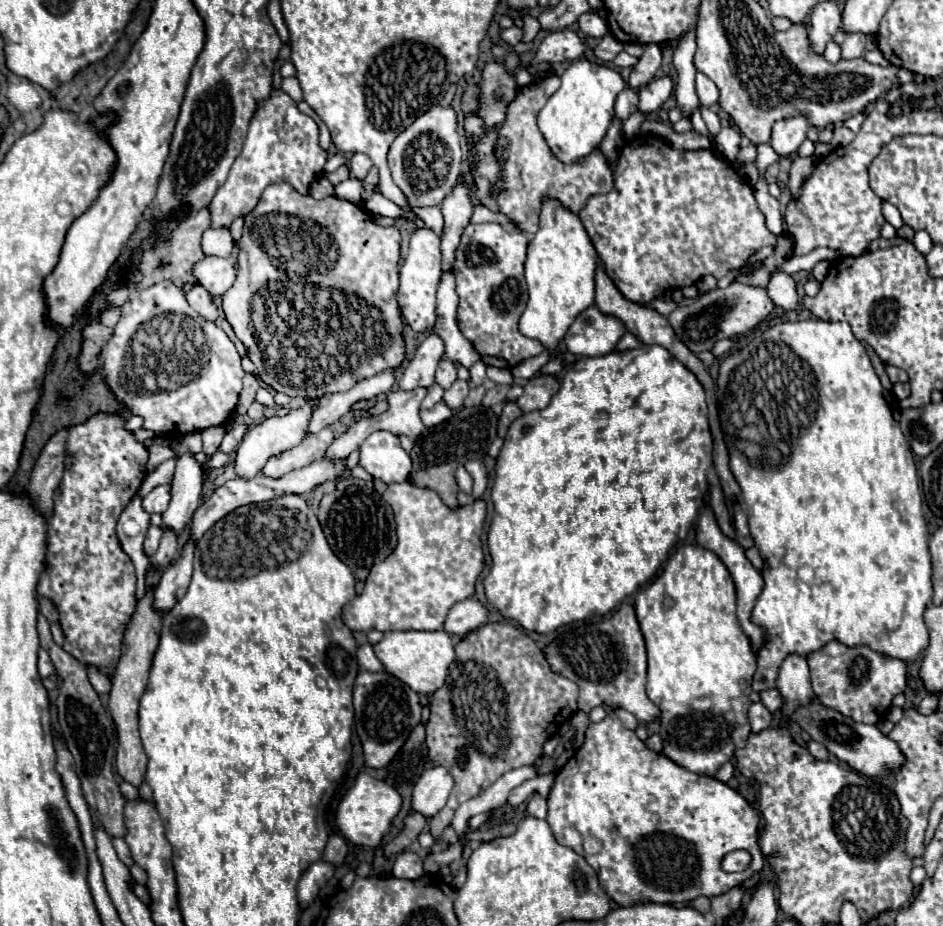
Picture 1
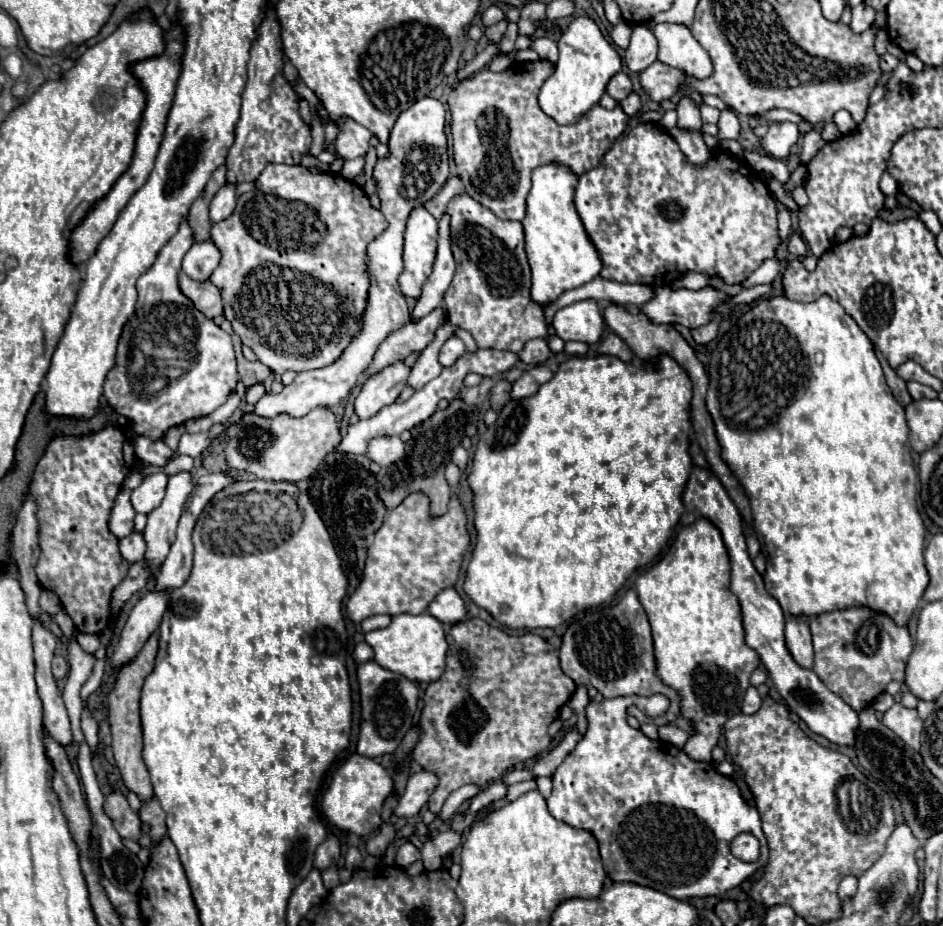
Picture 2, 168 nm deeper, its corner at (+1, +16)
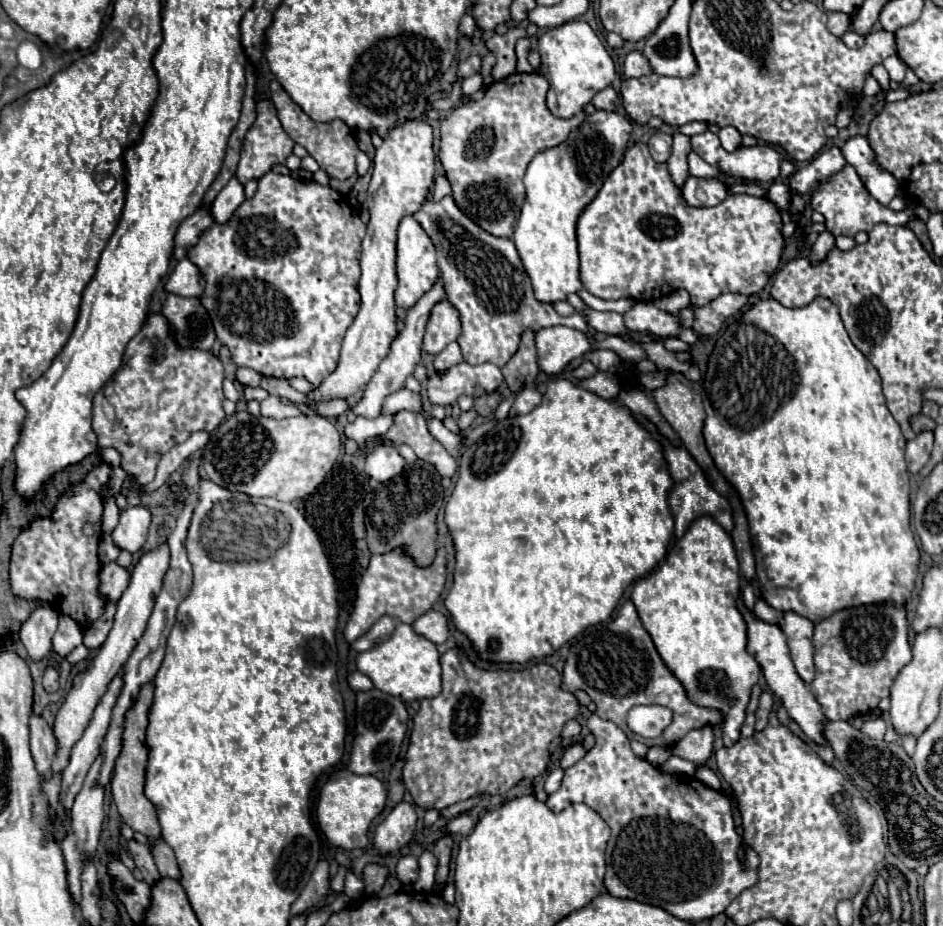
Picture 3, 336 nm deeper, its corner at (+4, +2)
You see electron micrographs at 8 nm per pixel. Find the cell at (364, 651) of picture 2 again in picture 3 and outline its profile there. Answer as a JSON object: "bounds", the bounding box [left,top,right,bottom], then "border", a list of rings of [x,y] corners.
{"bounds":[348,671,373,691],"border":[[[359,671],[352,672],[348,677],[348,682],[350,687],[355,691],[365,691],[371,690],[373,688],[373,682],[367,678],[364,674]]]}

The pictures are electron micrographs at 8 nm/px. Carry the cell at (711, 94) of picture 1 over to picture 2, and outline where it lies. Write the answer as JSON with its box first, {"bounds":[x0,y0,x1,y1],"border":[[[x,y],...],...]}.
{"bounds":[652,24,712,80],"border":[[[656,24],[652,28],[658,38],[658,60],[684,70],[688,76],[704,80],[712,76],[712,60],[708,52],[696,42],[692,32],[680,24]]]}

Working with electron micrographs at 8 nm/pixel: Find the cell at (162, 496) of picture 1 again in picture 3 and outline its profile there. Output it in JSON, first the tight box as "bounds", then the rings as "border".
{"bounds":[111,506,151,554],"border":[[[133,506],[121,512],[119,524],[111,532],[113,544],[119,550],[127,550],[131,554],[139,552],[147,540],[149,534],[149,524],[151,524],[151,512],[143,506]]]}

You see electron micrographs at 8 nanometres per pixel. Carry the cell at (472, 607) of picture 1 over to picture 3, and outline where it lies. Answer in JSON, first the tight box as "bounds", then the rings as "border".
{"bounds":[413,610,449,644],"border":[[[429,610],[423,616],[419,616],[413,622],[413,630],[417,634],[421,634],[423,638],[431,640],[433,644],[443,644],[447,640],[447,636],[449,636],[447,618],[441,612],[435,612],[435,610]]]}

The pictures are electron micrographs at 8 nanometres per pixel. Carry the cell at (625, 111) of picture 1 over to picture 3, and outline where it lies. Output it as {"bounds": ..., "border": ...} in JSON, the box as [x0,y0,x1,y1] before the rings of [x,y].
{"bounds":[591,86,619,110],"border":[[[607,86],[605,90],[599,90],[595,96],[593,96],[593,102],[591,102],[595,108],[599,110],[617,110],[619,106],[619,98],[615,94],[615,90],[611,86]]]}

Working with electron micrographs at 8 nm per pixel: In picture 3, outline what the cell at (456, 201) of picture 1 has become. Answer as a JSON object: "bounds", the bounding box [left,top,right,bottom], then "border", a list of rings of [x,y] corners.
{"bounds":[353,282,445,418],"border":[[[437,282],[437,284],[435,284],[435,286],[433,286],[433,288],[431,288],[431,290],[429,290],[429,292],[427,292],[411,310],[409,310],[409,312],[407,312],[403,330],[399,332],[397,340],[391,344],[389,354],[381,360],[377,372],[373,374],[371,382],[369,382],[367,388],[365,388],[363,398],[353,406],[353,412],[355,412],[357,416],[363,416],[363,418],[377,418],[377,416],[381,414],[383,400],[385,400],[389,394],[393,394],[393,392],[397,392],[397,390],[403,388],[405,378],[407,378],[409,374],[413,374],[413,368],[415,368],[415,366],[419,364],[419,360],[421,360],[421,342],[423,342],[423,334],[425,334],[425,324],[427,324],[429,312],[431,312],[431,308],[433,308],[433,304],[435,304],[437,300],[441,300],[443,296],[445,296],[443,284]]]}

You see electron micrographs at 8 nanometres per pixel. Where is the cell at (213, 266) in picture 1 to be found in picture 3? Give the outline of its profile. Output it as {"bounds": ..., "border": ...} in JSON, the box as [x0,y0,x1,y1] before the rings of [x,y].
{"bounds":[165,258,205,298],"border":[[[183,258],[175,264],[169,280],[165,282],[165,290],[183,298],[199,298],[203,292],[205,280],[203,274],[197,270],[197,266],[189,260]]]}

